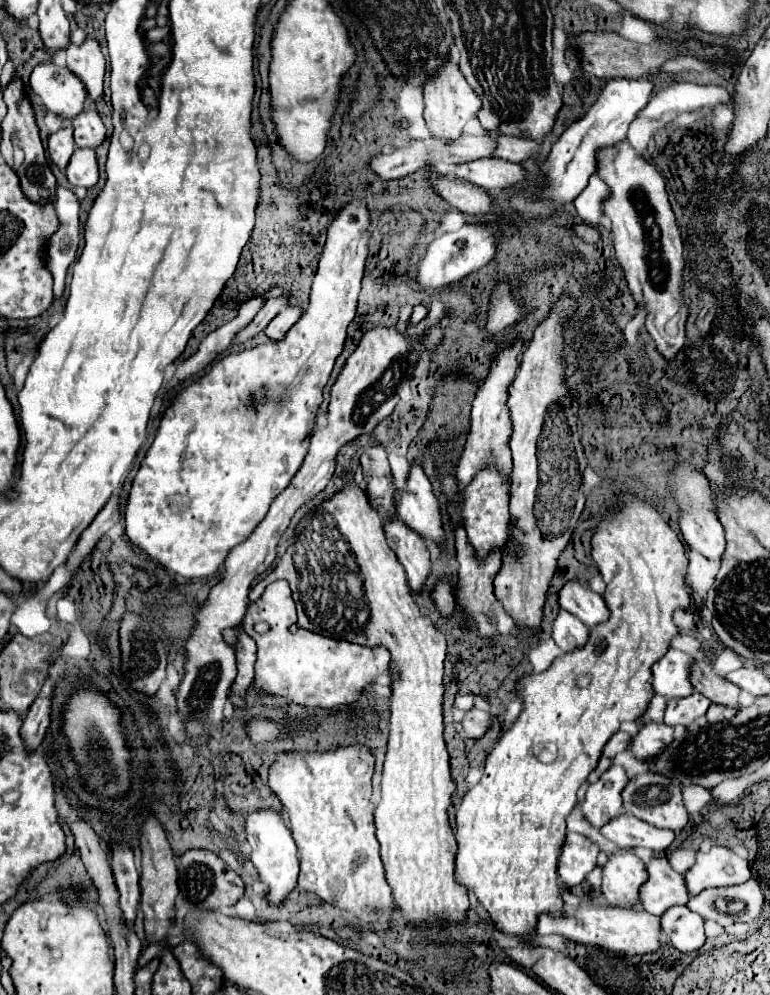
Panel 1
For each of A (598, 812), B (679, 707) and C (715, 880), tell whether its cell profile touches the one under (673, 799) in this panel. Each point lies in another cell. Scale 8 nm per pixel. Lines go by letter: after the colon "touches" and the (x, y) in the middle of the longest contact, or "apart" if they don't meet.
A: touches (621, 797)
B: apart
C: apart

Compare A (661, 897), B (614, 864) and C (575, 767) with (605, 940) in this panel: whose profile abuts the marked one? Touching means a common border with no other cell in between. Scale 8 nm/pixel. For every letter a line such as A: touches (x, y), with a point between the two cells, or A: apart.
A: touches (651, 913)
B: touches (617, 906)
C: touches (541, 915)

